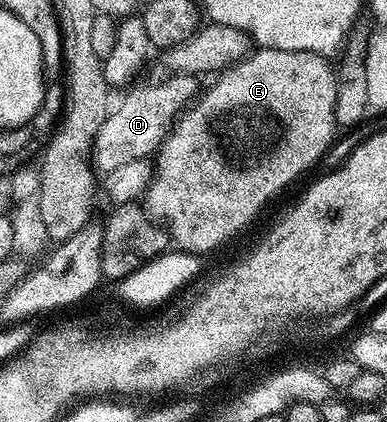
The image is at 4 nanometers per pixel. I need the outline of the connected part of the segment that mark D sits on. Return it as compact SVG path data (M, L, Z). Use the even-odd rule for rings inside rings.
M176 73L167 78L167 81L158 81L143 89L131 88L131 93L107 112L92 150L92 165L99 174L116 171L116 167L132 163L132 159L146 159L155 154L178 114L198 96L200 85L194 82L197 80L191 74Z

